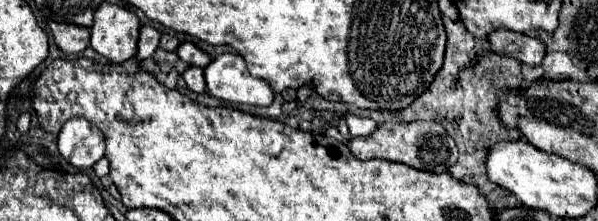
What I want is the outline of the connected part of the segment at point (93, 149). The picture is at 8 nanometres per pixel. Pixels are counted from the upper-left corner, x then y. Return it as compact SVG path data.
M73 118L59 134L59 152L75 168L87 170L105 154L105 140L99 128L85 118Z

